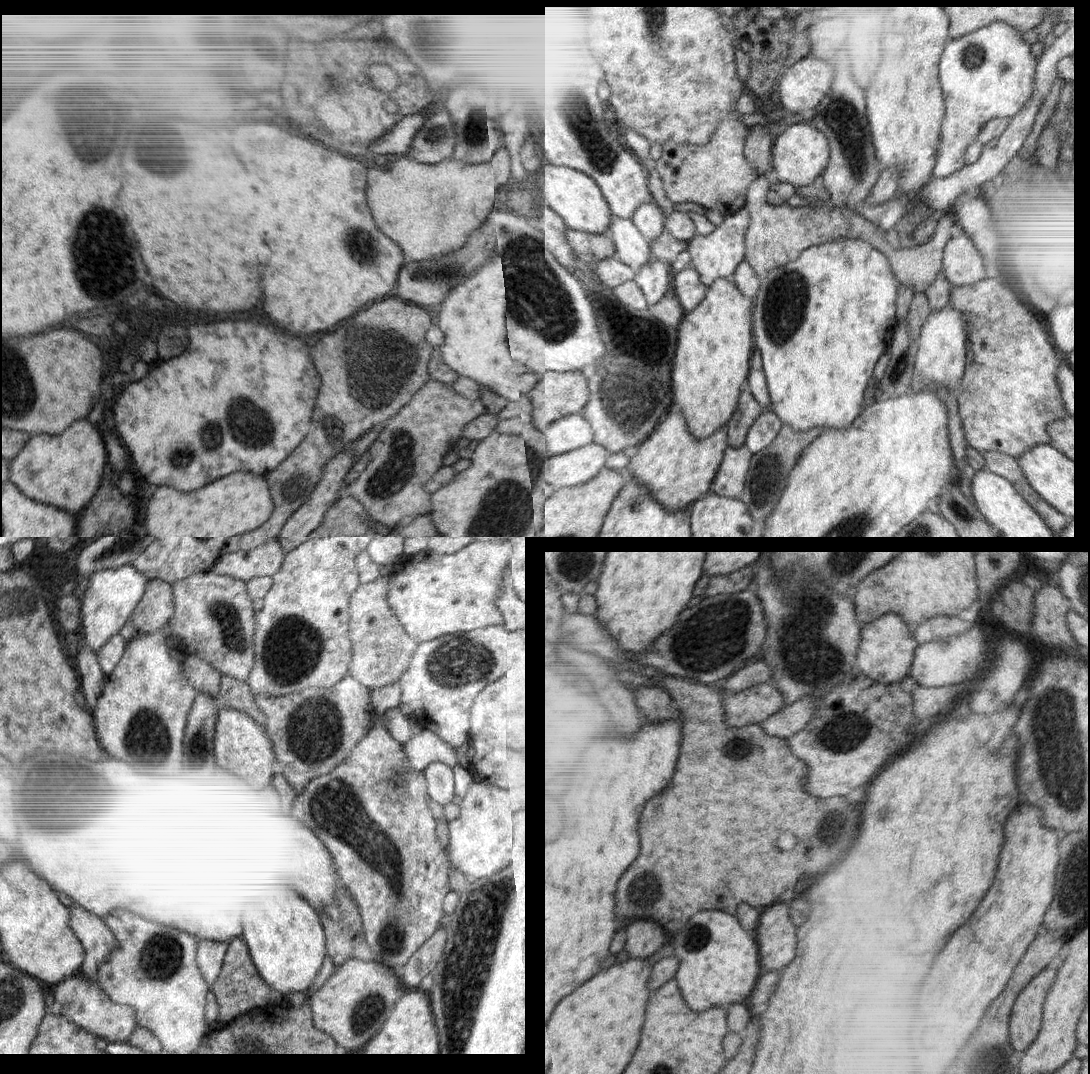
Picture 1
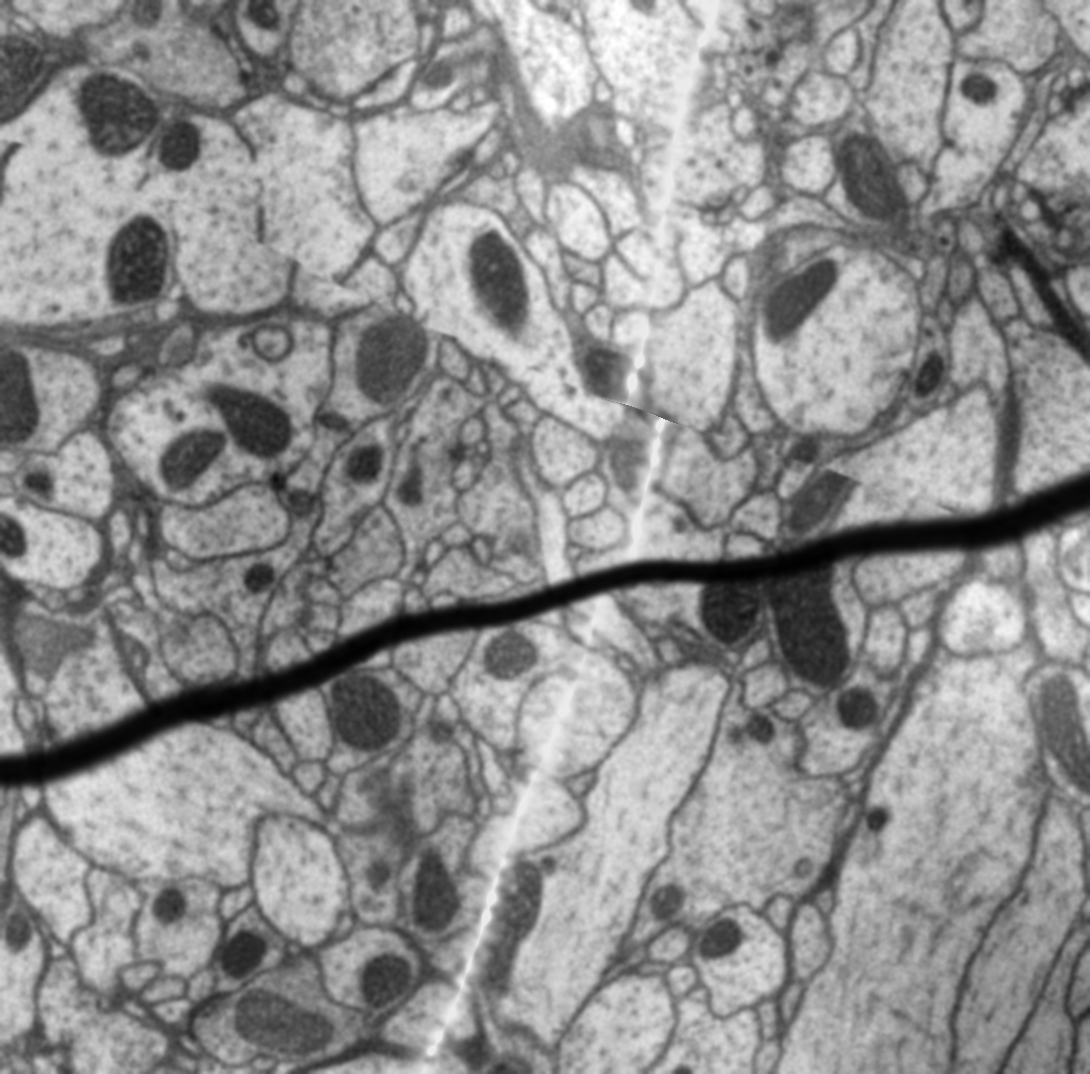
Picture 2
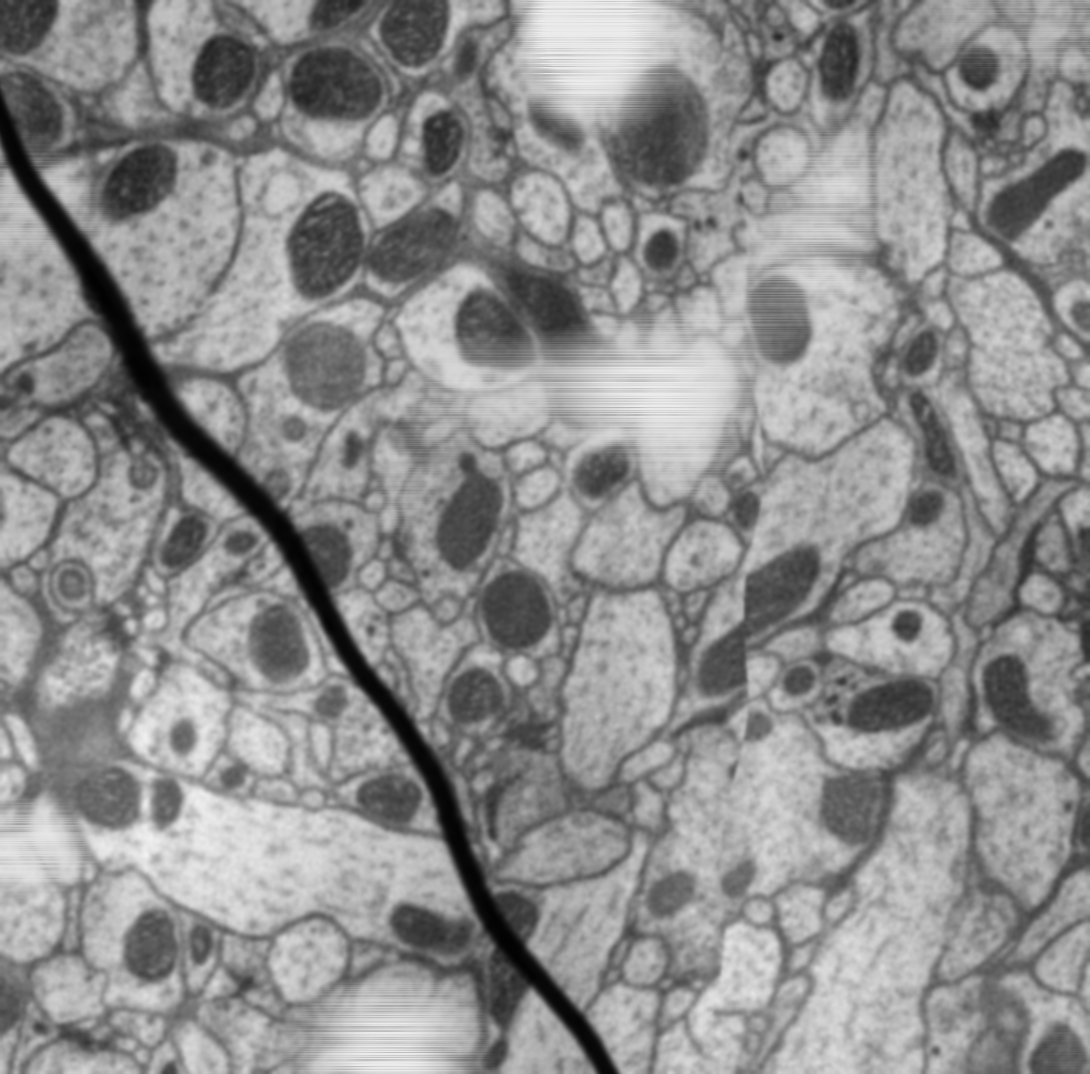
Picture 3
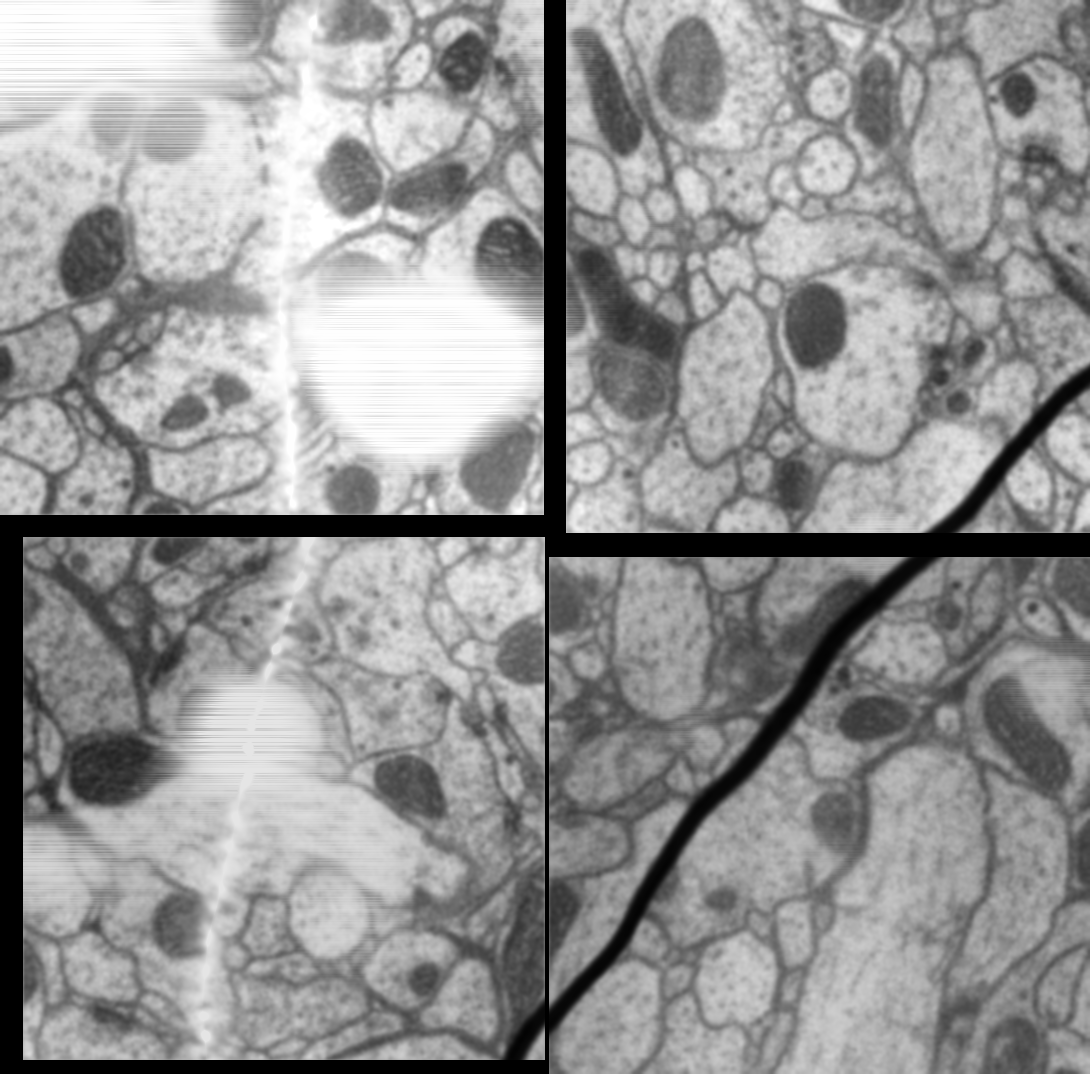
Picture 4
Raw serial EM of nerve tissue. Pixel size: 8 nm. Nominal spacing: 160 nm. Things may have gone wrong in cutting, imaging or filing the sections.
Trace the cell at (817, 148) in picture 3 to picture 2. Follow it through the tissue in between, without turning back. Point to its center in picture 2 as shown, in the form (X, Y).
(697, 162)

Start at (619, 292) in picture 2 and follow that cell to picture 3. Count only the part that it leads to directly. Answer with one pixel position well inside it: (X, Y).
(587, 241)

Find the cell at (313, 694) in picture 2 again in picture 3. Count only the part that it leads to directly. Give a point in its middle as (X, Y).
(260, 744)

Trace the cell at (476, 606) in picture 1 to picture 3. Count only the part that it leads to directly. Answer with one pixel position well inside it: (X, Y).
(432, 651)

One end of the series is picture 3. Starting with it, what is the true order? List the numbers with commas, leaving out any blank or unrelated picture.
3, 4, 1, 2

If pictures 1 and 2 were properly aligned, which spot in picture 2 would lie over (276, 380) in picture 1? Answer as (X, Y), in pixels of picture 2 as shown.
(279, 384)

